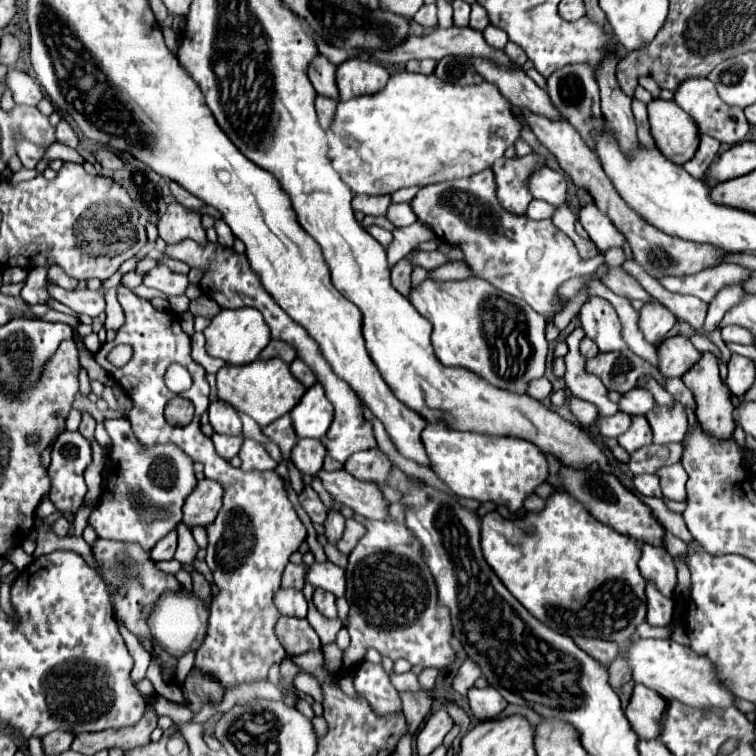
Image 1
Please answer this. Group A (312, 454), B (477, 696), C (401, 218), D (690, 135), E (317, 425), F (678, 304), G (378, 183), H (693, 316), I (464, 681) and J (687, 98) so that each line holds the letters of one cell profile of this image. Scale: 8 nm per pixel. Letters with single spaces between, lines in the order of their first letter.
A
B
C
D
E
F H
G
I
J

